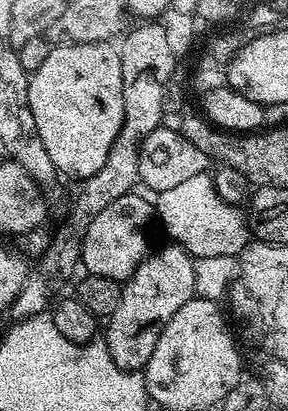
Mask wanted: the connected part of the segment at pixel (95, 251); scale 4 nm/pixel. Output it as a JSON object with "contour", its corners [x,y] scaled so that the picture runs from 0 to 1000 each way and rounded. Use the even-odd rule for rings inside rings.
{"contour":[[[472,472],[406,479],[403,489],[365,501],[323,528],[302,567],[292,569],[285,596],[278,640],[285,650],[299,647],[295,667],[434,684],[507,628],[507,560],[521,552],[521,523],[528,533],[528,494],[521,484],[514,489],[500,477]]]}

